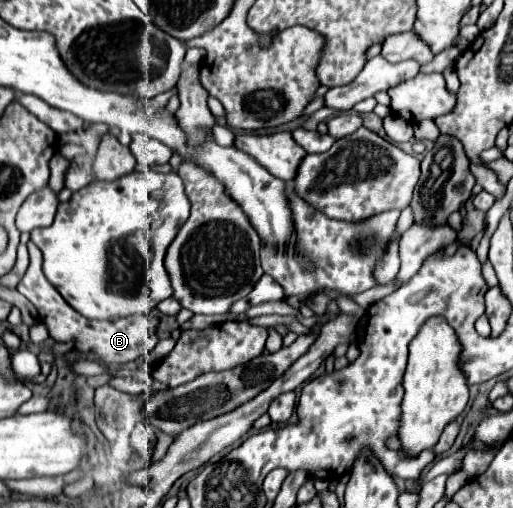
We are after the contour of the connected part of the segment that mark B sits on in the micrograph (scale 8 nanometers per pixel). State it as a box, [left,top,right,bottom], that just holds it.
[17,244,159,366]

